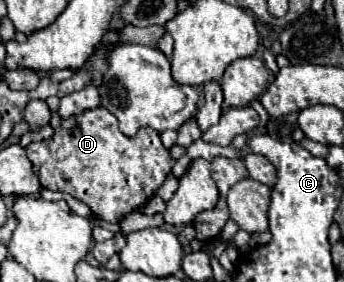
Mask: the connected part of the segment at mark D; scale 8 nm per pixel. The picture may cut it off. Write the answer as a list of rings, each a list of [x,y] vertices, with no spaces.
[[[105,107],[63,119],[51,139],[29,143],[25,151],[41,187],[71,193],[109,223],[119,223],[125,215],[143,207],[175,165],[157,131],[143,127],[135,137],[127,137],[119,131],[115,115]]]

